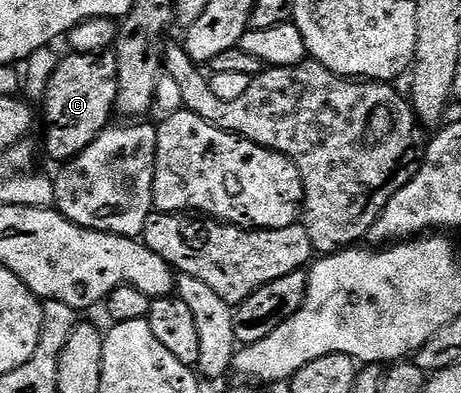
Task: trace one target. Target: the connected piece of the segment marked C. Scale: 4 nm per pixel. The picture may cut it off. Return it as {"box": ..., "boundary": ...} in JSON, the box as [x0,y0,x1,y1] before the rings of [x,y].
{"box":[41,54,118,162],"boundary":[[[70,54],[60,64],[54,65],[55,73],[48,84],[47,97],[41,104],[41,120],[47,123],[43,132],[42,143],[47,143],[45,152],[58,162],[72,160],[89,142],[93,142],[112,123],[118,94],[117,58],[113,54]]]}

